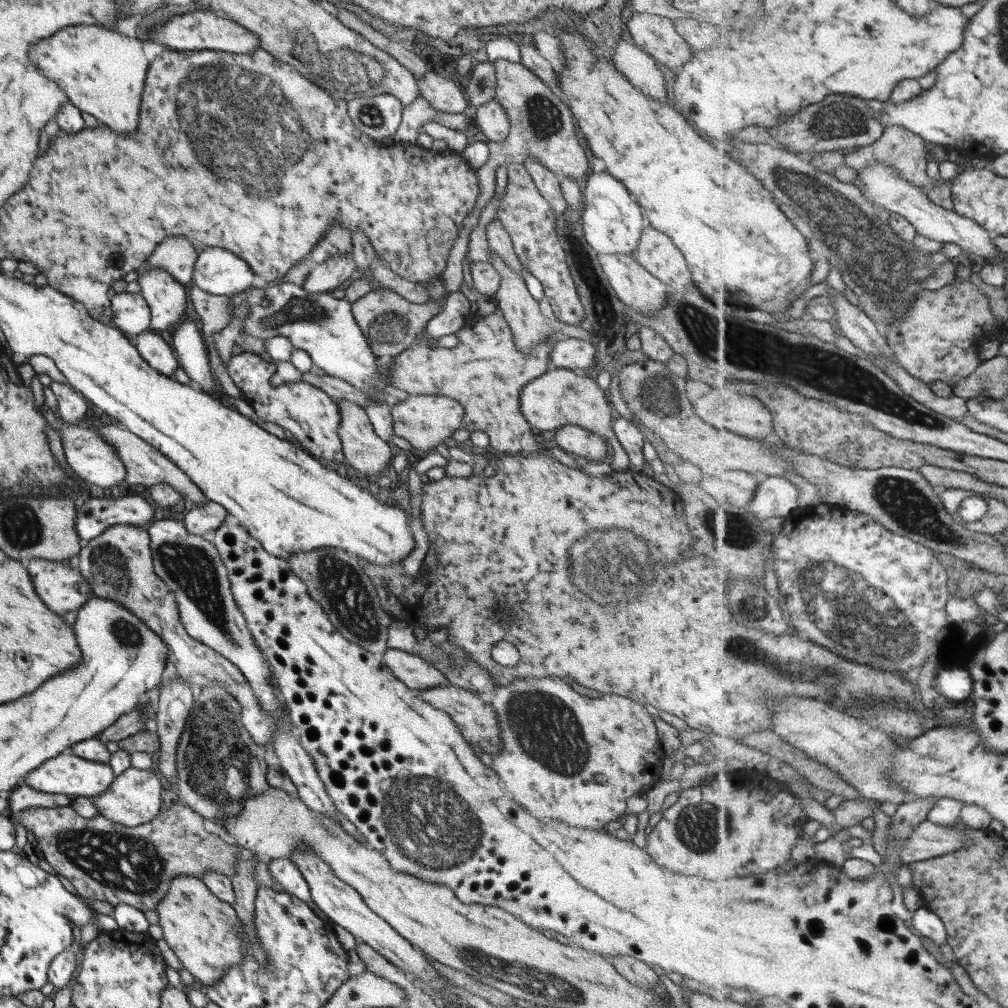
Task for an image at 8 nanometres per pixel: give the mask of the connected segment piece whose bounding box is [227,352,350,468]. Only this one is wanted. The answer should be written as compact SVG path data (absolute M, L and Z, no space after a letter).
M242 352L233 355L227 368L230 379L261 420L273 422L289 430L293 436L292 441L315 459L332 460L346 468L350 465L345 459L342 440L338 436L341 421L338 403L322 389L304 381L273 385L272 376L276 374L277 364L270 363L254 353Z

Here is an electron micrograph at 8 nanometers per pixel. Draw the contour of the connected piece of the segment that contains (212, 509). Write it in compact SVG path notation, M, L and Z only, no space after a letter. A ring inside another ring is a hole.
M207 501L200 506L185 507L184 526L188 532L198 535L210 536L212 530L216 530L226 518L229 512L219 504Z

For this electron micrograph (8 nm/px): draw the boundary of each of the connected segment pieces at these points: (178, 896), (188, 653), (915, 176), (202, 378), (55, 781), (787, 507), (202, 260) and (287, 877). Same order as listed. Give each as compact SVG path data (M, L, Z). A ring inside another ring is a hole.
M194 876L173 878L170 890L154 910L158 913L163 939L181 960L184 968L201 984L212 986L233 964L243 962L245 932L230 903L220 900L205 882Z
M115 524L107 528L100 536L82 542L75 564L96 597L113 600L125 606L126 610L143 620L146 626L164 641L167 646L167 659L163 680L181 678L190 682L194 696L198 696L204 690L204 684L225 686L225 692L233 696L242 707L241 721L250 733L251 739L263 746L273 744L273 734L277 732L275 718L261 709L258 697L242 671L222 653L190 636L186 630L179 615L175 594L154 572L146 527ZM193 682L197 682L198 685L193 686Z
M888 126L885 127L885 135L877 143L854 149L847 156L847 166L862 171L866 164L871 164L875 160L887 162L895 166L905 180L909 180L918 187L929 189L935 185L933 179L930 178L930 174L928 174L929 153L928 142L921 134L916 134L903 126Z
M184 314L184 319L174 330L172 348L175 350L179 368L184 370L190 380L198 382L203 392L222 400L222 389L212 372L210 358L204 347L205 339L198 331L195 321Z
M69 751L54 756L41 764L36 770L24 780L25 785L38 790L38 792L50 792L50 794L64 794L73 798L88 797L96 798L104 794L110 784L114 781L115 775L109 763L101 763L93 760L86 760L79 756L70 754Z
M765 477L749 506L762 520L772 516L785 519L800 506L800 487L786 477Z
M217 246L199 250L193 270L197 287L226 297L250 288L254 275L245 260Z
M276 859L267 863L269 873L277 880L279 886L282 886L284 892L293 895L296 900L302 900L319 918L329 924L328 917L312 900L309 884L294 863L288 859Z

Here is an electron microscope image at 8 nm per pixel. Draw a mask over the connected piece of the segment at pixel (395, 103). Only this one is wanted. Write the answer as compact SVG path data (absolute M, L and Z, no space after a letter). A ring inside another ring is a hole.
M391 94L376 96L356 96L347 101L347 111L356 128L373 139L393 137L400 126L403 117L403 104Z

